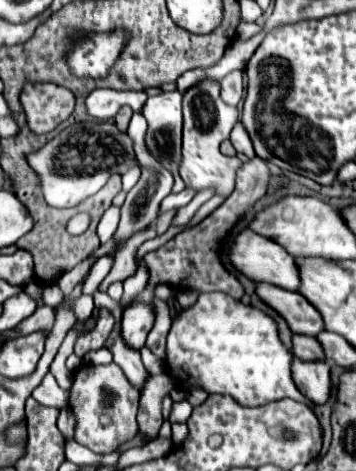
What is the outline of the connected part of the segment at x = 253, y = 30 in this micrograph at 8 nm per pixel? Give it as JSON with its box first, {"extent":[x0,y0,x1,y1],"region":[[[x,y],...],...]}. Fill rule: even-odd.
{"extent":[238,23,262,39],"region":[[[240,23],[238,25],[238,39],[250,39],[262,31],[260,25],[256,23]]]}

